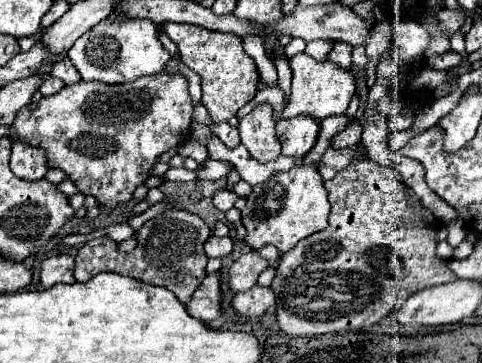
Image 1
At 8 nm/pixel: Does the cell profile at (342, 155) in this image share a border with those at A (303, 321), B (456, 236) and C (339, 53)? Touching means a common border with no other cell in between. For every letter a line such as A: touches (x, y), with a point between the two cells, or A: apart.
A: touches (341, 170)
B: apart
C: apart

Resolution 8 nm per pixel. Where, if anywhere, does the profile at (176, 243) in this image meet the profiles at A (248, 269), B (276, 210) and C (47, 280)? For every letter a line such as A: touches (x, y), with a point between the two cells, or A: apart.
A: apart
B: apart
C: touches (73, 269)

